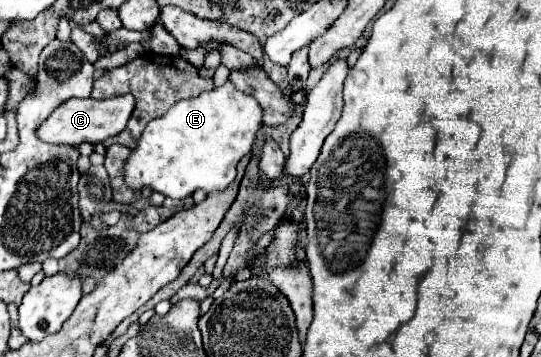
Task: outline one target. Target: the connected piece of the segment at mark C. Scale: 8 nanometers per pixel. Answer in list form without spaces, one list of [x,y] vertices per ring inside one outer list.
[[[121,95],[117,99],[69,99],[67,103],[61,103],[47,121],[43,121],[35,131],[39,139],[53,145],[81,145],[81,143],[101,143],[107,137],[117,135],[125,129],[131,111],[135,107],[135,99],[131,95]]]

